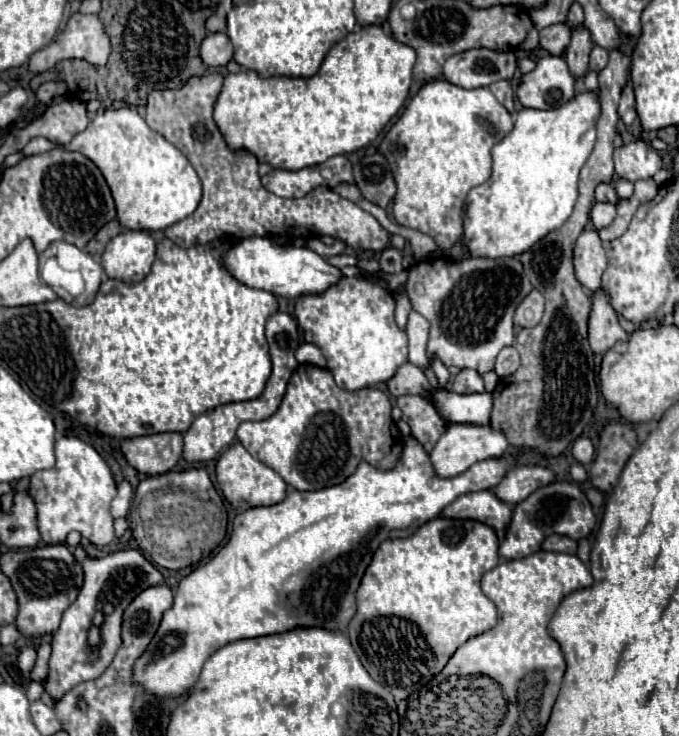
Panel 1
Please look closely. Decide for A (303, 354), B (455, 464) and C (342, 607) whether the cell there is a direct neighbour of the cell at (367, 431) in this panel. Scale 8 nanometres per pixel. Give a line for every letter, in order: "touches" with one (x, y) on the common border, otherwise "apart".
A: touches (312, 364)
B: apart
C: touches (354, 472)

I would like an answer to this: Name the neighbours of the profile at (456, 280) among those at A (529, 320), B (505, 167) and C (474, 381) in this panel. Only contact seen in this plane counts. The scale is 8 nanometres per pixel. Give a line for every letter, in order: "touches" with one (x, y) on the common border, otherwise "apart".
A: touches (516, 307)
B: touches (495, 258)
C: touches (472, 369)

